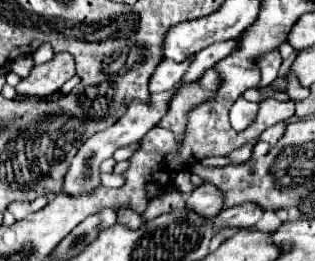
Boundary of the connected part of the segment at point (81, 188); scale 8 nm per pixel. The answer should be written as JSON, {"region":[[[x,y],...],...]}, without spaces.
{"region":[[[174,89],[166,91],[166,93],[156,93],[156,95],[150,95],[150,101],[148,103],[130,103],[126,115],[122,119],[118,119],[118,123],[112,125],[112,129],[106,129],[106,131],[100,131],[96,135],[92,135],[82,147],[80,151],[76,153],[76,159],[72,161],[66,177],[64,177],[64,193],[68,195],[78,195],[78,193],[86,193],[86,191],[92,191],[100,185],[100,163],[104,159],[110,159],[114,155],[116,149],[120,147],[128,147],[136,141],[140,141],[160,119],[162,115],[166,113],[166,105],[170,101],[170,97],[174,95]]]}

